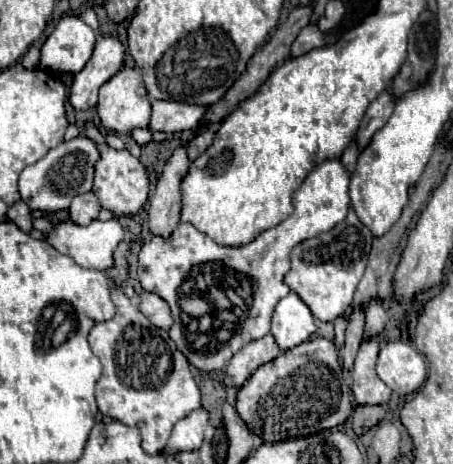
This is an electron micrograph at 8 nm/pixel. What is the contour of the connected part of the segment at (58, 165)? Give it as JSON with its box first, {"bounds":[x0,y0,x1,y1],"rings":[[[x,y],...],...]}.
{"bounds":[19,135,101,211],"rings":[[[79,135],[71,141],[63,141],[59,147],[51,149],[43,159],[23,169],[19,177],[21,199],[31,207],[31,211],[61,211],[69,209],[73,197],[93,189],[95,163],[101,159],[97,143],[85,135]]]}

